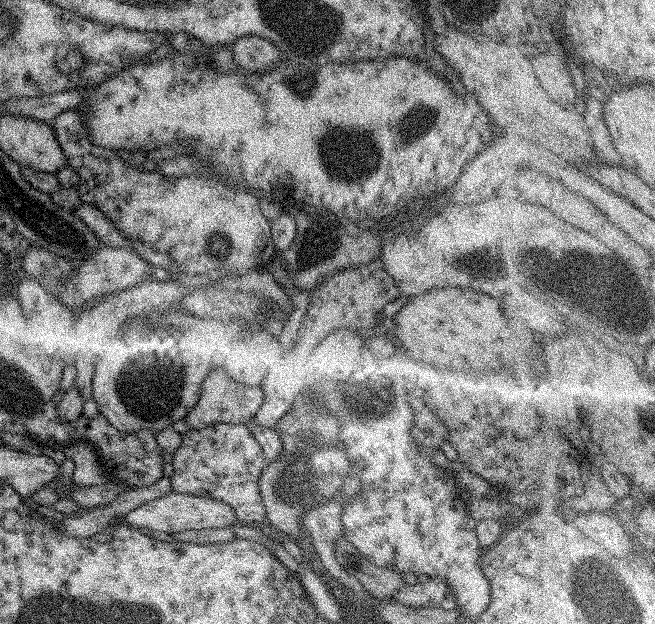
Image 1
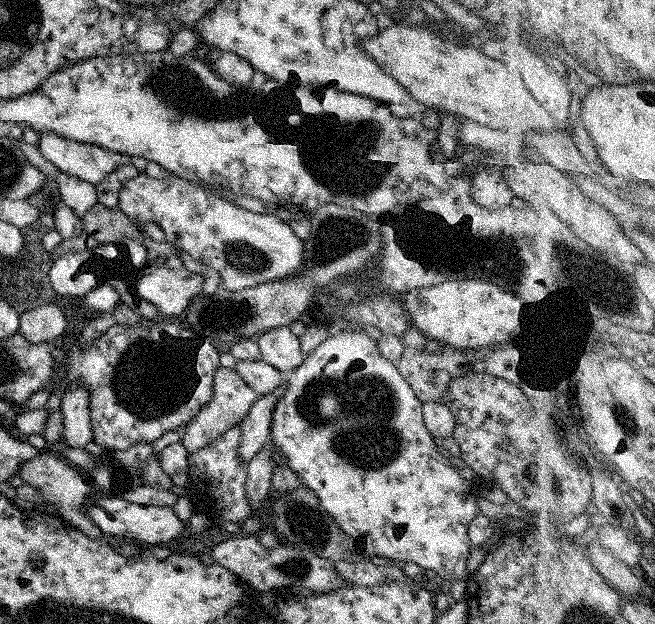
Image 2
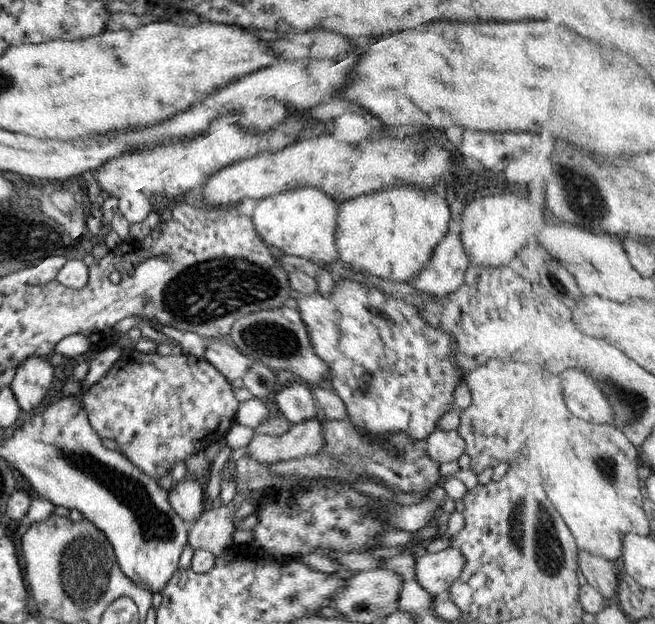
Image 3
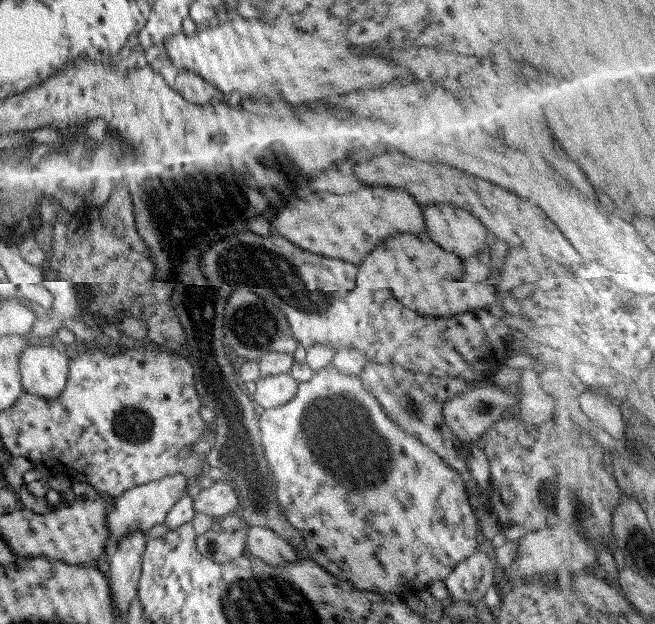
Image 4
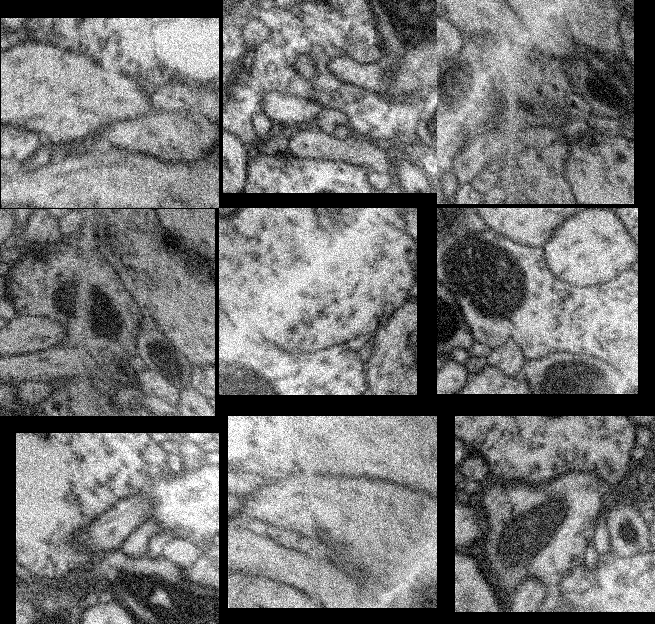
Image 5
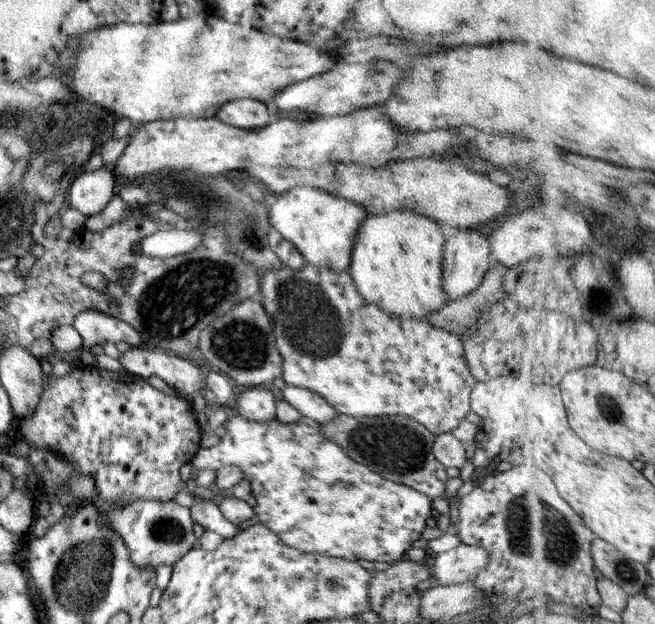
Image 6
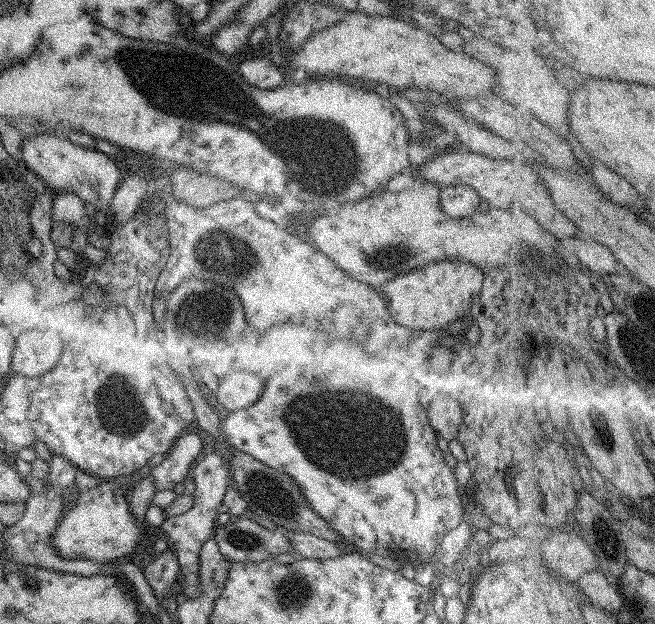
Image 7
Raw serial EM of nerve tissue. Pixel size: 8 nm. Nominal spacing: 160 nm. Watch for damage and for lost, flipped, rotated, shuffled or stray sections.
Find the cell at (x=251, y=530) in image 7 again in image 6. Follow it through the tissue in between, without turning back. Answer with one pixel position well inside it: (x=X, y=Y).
(x=156, y=534)

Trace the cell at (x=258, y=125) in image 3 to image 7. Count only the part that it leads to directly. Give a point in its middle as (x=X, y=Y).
(x=258, y=72)

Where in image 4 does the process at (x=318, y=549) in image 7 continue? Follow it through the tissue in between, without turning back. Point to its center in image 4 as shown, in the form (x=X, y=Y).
(x=266, y=547)

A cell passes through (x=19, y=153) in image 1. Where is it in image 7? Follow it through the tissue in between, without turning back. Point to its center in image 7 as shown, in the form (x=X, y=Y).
(x=58, y=163)

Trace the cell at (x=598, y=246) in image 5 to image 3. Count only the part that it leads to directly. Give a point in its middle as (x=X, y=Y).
(x=388, y=236)

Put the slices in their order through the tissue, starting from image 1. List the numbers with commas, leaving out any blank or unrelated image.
1, 2, 7, 4, 5, 6, 3

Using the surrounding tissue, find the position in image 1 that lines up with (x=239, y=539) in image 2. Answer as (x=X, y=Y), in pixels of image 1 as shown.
(x=246, y=531)

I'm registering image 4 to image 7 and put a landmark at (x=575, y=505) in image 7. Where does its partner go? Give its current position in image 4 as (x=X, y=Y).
(x=613, y=493)

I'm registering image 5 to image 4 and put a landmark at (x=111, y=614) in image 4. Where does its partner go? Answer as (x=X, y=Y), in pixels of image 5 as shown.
(x=527, y=602)

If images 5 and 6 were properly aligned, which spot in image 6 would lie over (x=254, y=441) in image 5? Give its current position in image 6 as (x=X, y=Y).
(x=482, y=16)

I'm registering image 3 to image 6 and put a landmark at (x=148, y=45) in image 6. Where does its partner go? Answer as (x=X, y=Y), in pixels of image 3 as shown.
(x=113, y=59)

